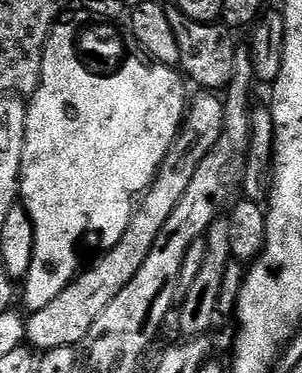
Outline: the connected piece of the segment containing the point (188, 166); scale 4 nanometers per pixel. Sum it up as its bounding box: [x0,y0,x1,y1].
[26,91,224,353]

